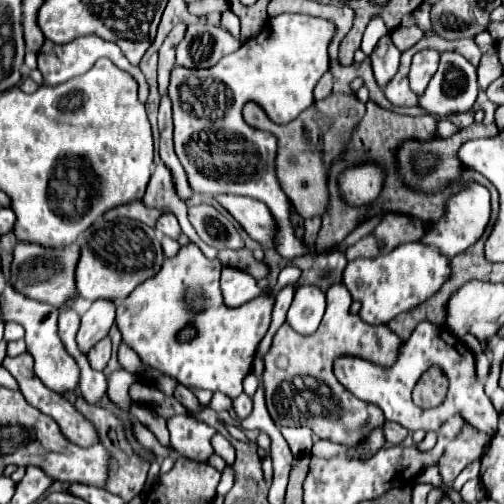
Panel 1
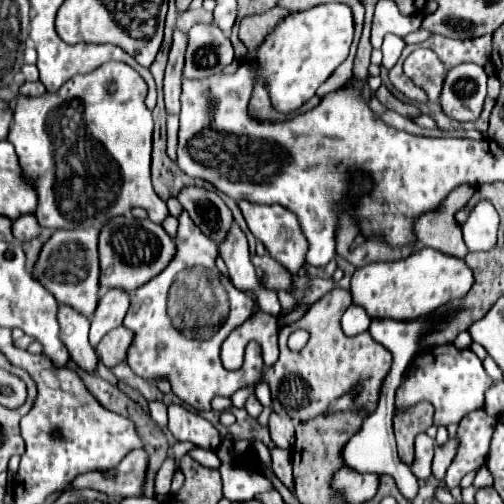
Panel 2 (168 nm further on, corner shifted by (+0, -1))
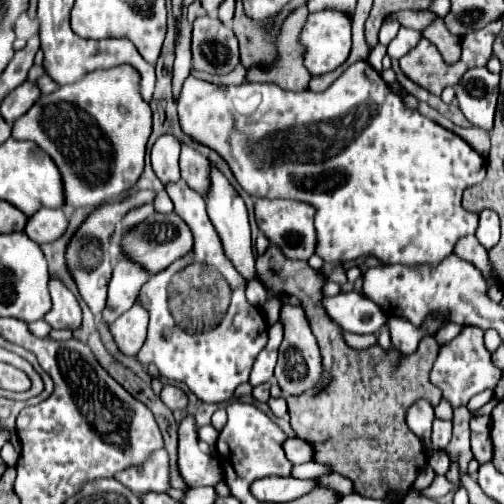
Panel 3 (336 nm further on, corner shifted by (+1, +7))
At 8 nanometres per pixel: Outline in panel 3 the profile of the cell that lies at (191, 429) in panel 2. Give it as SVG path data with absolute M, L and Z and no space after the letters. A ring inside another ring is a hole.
M166 384L166 386L162 388L160 398L162 398L162 402L164 402L170 410L182 410L182 408L186 408L186 404L188 404L188 398L186 398L184 390L178 388L178 386L172 386L172 384Z

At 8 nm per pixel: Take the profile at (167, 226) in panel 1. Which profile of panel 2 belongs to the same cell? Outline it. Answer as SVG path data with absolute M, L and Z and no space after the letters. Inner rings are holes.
M107 62L103 66L99 66L95 72L85 74L85 76L73 76L71 80L67 80L67 84L63 84L57 92L45 92L43 96L19 96L15 100L13 106L13 124L9 128L9 136L7 140L15 146L17 158L19 158L19 168L23 172L23 176L27 176L27 180L31 180L31 186L37 192L37 210L33 212L39 226L43 228L53 228L53 230L73 230L73 228L97 228L103 222L107 222L109 218L115 218L119 214L123 214L125 210L143 206L149 212L149 220L155 224L161 224L167 216L167 204L155 194L153 186L151 186L151 134L153 134L153 120L151 120L151 110L145 106L145 96L147 96L147 84L145 80L127 64L123 62Z

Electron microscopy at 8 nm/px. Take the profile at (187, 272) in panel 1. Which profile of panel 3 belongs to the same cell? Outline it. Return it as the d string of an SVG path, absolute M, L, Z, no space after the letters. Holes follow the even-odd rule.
M184 180L168 182L164 190L172 198L178 216L182 216L194 232L194 252L174 262L164 272L152 274L142 286L142 298L138 296L138 302L150 312L150 324L138 360L144 366L156 364L162 378L184 382L204 402L226 402L234 396L238 384L248 382L252 364L268 342L268 324L260 308L246 300L246 280L224 254L218 232L214 232L214 226L206 216L204 196L192 190ZM172 274L184 276L184 282L172 284ZM216 274L222 274L224 278L218 278ZM248 332L250 346L246 340ZM190 338L196 342L190 342Z

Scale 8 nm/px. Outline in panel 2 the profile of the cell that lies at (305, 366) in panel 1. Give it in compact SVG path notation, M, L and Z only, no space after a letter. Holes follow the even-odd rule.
M333 288L323 298L319 298L311 308L295 322L283 324L279 328L279 360L263 372L265 382L271 388L273 412L289 416L295 424L309 422L315 416L327 412L329 404L353 388L361 388L353 398L353 408L363 410L365 414L375 412L379 402L379 392L387 374L391 372L393 354L387 352L385 346L371 340L369 332L361 332L357 336L345 336L339 324L343 312L351 306L351 292L343 288ZM297 328L305 328L309 332L309 342L303 350L293 352L287 346L287 338Z

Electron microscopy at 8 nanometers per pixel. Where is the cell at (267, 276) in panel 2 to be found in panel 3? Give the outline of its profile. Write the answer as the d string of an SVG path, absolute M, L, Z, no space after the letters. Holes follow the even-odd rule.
M274 244L262 256L258 256L256 276L266 286L280 290L284 294L296 296L302 302L306 316L310 320L312 332L320 346L322 370L324 370L320 384L316 384L310 392L286 398L290 422L292 422L296 436L314 440L314 444L318 444L318 456L314 460L332 464L334 472L354 480L358 494L378 498L378 500L384 500L388 490L400 490L400 494L404 494L404 490L416 480L418 472L428 464L426 446L422 444L422 440L418 436L414 436L410 432L404 416L406 416L406 408L410 404L414 404L418 398L428 398L434 406L440 402L440 396L442 396L440 388L430 384L430 370L432 370L432 364L434 364L434 360L438 356L438 348L440 348L438 342L432 336L424 336L414 354L402 354L396 348L384 350L378 344L370 346L370 348L362 348L362 350L350 348L344 340L342 328L338 328L338 324L334 324L330 320L330 316L326 314L326 310L322 308L322 300L324 300L322 288L326 284L326 276L322 274L322 270L314 270L308 262L298 262L298 260L286 258L282 254L282 250Z

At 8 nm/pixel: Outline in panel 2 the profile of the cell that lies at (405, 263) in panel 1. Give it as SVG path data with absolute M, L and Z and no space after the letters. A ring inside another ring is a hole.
M421 248L409 258L395 262L371 262L357 268L351 278L353 304L361 306L371 318L409 320L437 310L447 300L465 296L473 284L473 272L457 258L433 248Z

